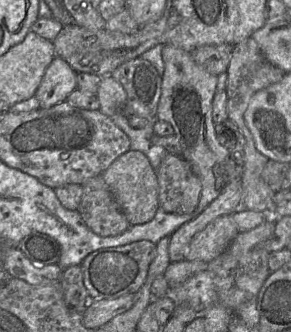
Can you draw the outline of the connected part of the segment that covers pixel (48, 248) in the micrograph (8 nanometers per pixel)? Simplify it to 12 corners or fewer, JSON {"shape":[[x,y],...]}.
{"shape":[[32,232],[18,245],[37,266],[58,264],[60,246]]}

